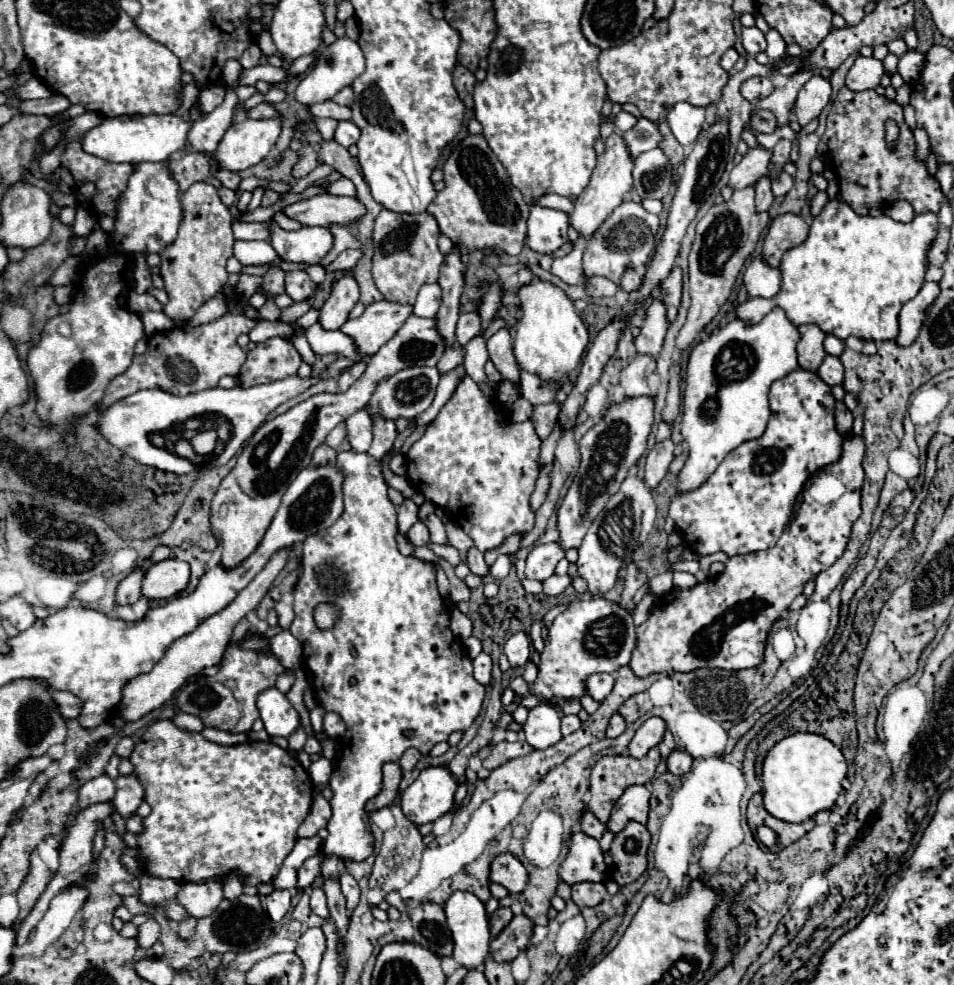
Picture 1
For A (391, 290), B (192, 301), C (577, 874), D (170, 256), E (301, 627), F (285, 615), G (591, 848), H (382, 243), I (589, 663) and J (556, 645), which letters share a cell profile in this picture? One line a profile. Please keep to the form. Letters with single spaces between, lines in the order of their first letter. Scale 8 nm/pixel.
A H
B D
C G
E
F
I J

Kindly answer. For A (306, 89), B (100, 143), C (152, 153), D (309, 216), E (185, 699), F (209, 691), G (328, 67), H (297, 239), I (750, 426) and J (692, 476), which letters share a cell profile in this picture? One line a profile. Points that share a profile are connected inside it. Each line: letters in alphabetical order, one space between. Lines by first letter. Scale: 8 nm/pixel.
A G
B C
D
E F
H
I J

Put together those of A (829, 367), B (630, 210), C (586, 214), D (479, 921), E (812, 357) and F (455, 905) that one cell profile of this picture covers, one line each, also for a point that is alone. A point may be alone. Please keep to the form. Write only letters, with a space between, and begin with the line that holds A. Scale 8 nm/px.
A
B
C
D F
E

